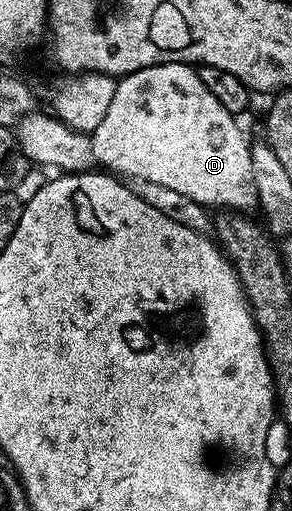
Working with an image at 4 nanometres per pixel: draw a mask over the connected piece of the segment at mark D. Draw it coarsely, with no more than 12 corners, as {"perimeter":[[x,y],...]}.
{"perimeter":[[191,65],[117,81],[100,126],[18,121],[62,174],[258,208],[251,141]]}

